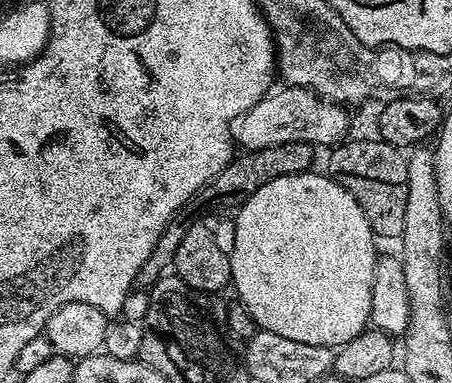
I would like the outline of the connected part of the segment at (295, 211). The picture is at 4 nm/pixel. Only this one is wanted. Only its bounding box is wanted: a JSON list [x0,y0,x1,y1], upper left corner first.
[230,170,378,350]

